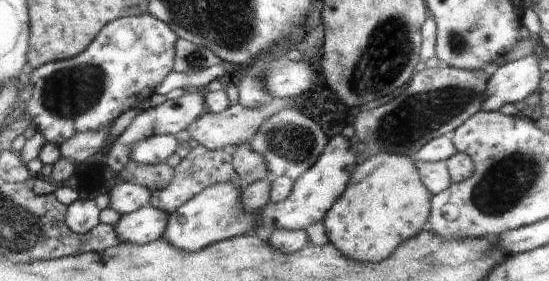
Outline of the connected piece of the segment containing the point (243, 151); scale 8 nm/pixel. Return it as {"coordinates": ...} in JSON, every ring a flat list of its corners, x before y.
{"coordinates":[[248,144,239,145,230,152,240,183,247,186,270,175,264,158,250,149]]}

